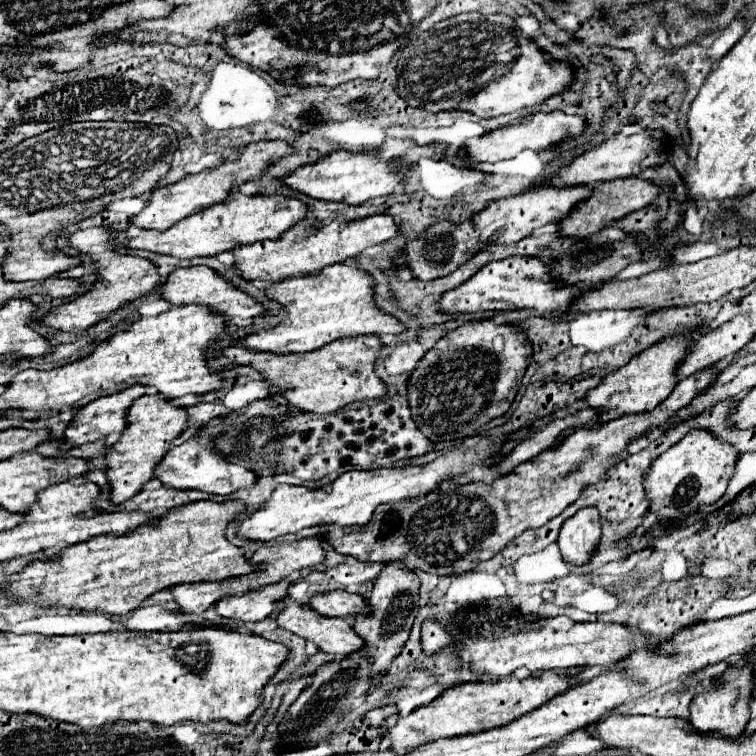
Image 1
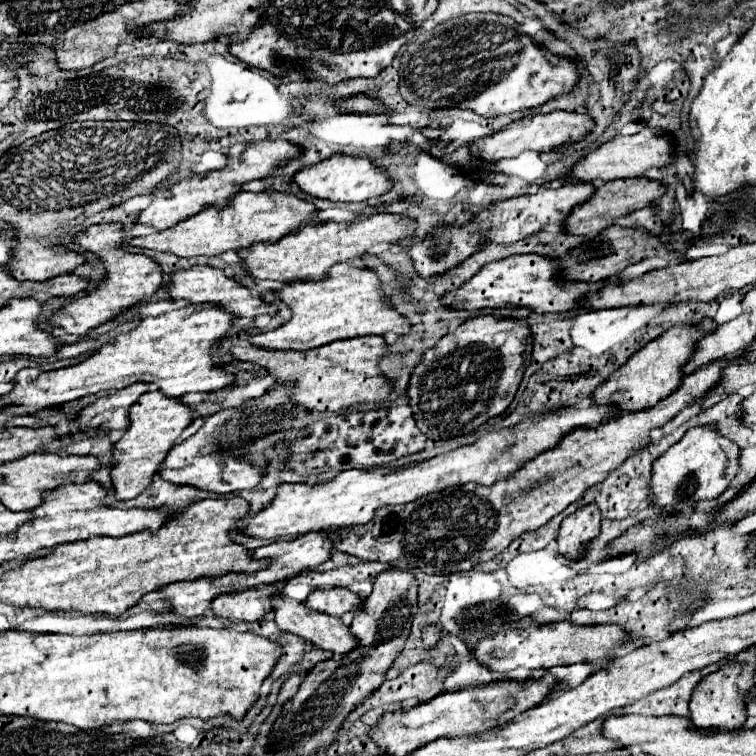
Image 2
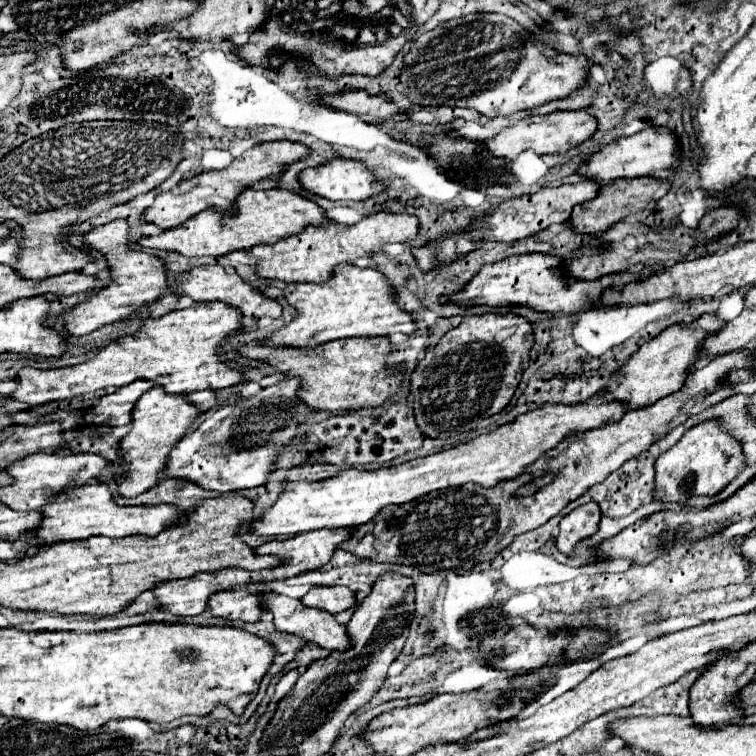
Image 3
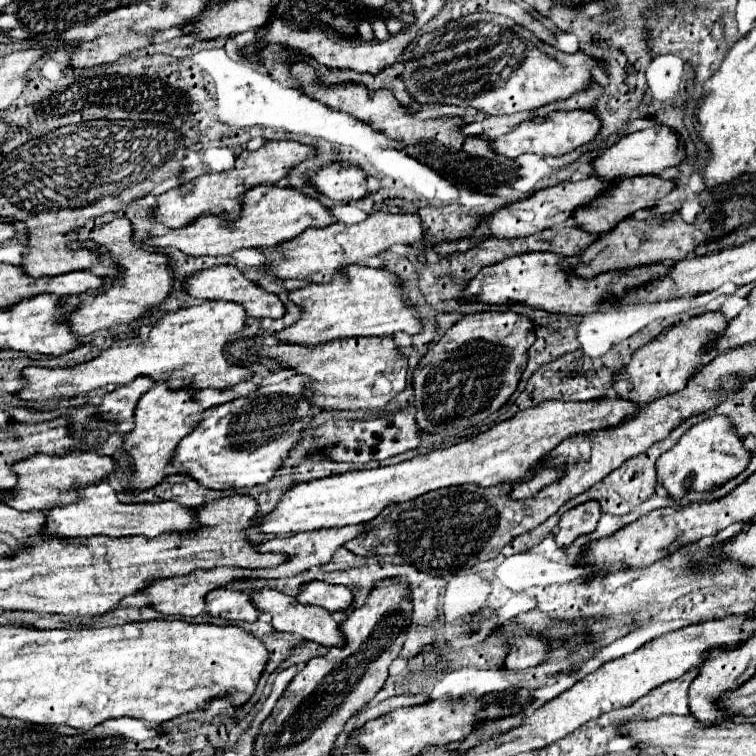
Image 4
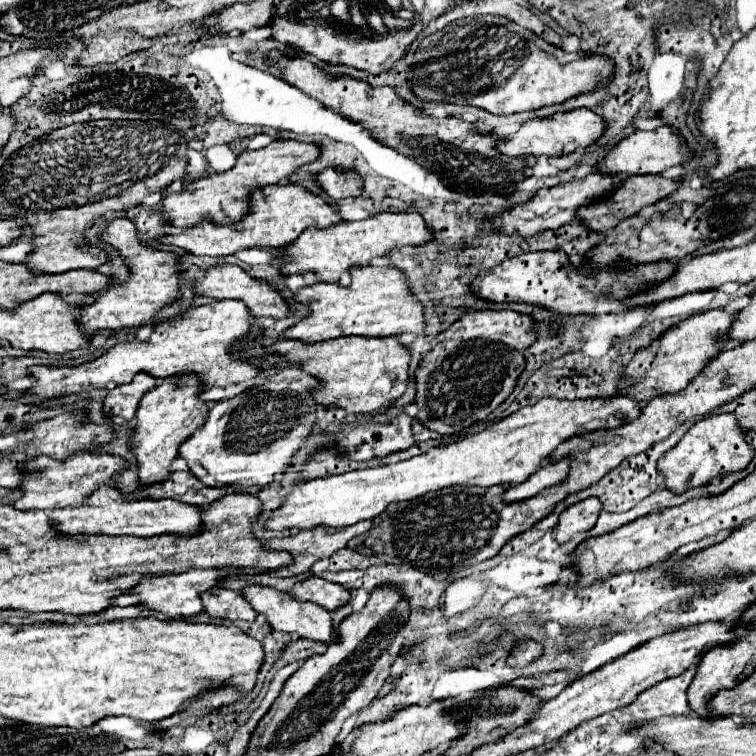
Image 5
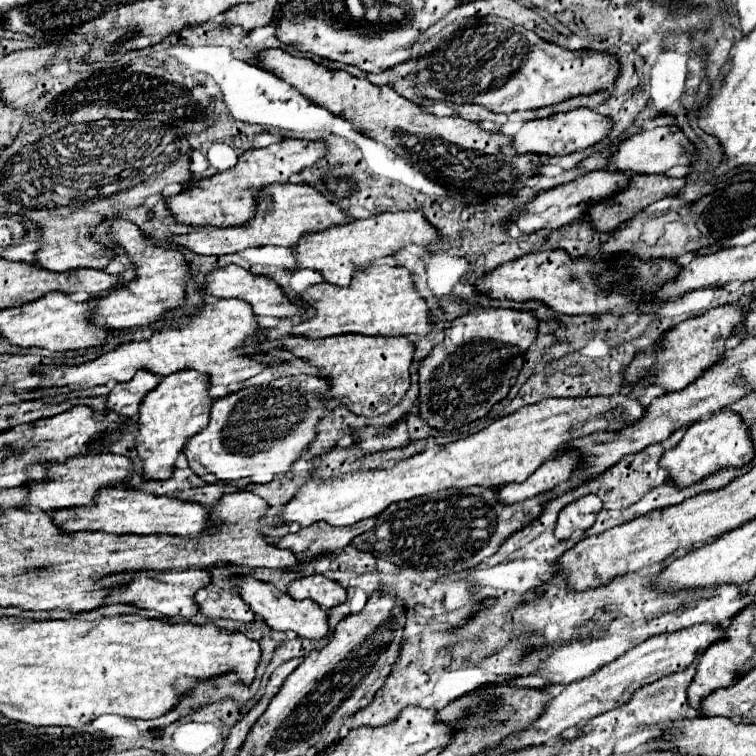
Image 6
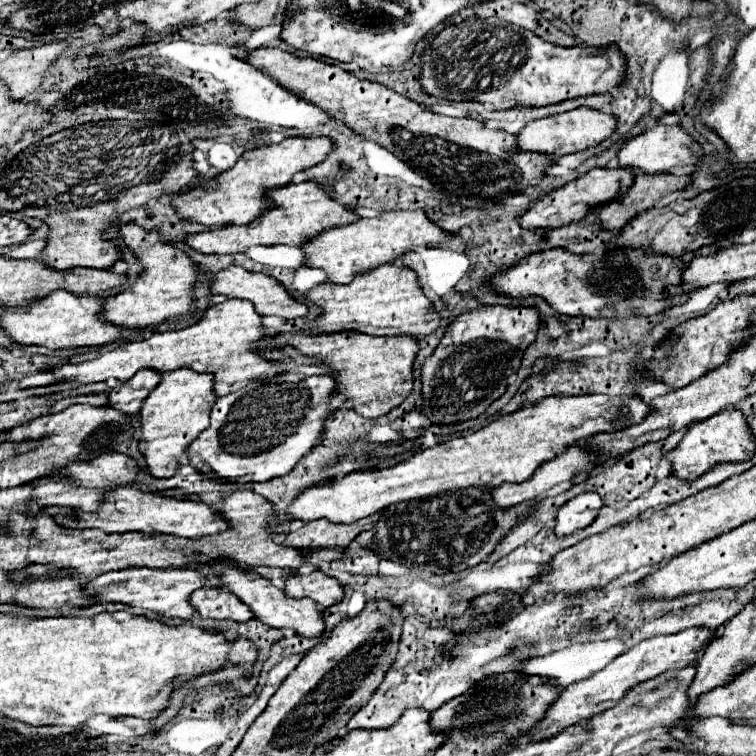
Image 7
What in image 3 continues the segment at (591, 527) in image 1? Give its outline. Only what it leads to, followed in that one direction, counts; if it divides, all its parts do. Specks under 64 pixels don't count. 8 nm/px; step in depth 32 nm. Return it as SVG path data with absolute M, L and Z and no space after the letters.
M596 502L582 504L576 510L568 512L560 520L560 534L556 538L558 550L562 550L564 554L570 554L578 540L596 532L598 522L600 522L600 508Z

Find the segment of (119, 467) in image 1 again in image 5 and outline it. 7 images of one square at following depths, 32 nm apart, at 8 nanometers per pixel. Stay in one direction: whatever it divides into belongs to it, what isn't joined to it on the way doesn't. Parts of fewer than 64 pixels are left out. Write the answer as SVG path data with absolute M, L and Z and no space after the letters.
M180 374L164 378L156 388L152 388L138 406L136 412L136 434L132 440L132 450L140 464L140 482L164 482L170 478L170 464L176 460L180 444L200 430L208 418L208 402L202 400L204 384L196 374Z

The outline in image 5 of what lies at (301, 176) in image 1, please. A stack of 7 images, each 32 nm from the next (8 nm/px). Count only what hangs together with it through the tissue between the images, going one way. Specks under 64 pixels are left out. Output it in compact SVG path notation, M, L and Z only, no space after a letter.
M326 168L318 176L318 184L332 196L334 200L352 198L362 192L362 184L354 172L336 172L334 168Z

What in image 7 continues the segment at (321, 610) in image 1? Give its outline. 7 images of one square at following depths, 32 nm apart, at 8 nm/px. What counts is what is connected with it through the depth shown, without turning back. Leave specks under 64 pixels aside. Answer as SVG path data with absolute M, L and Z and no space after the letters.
M314 570L310 574L290 574L284 580L284 594L290 598L312 598L322 608L328 608L342 600L344 592L336 578L326 576L320 570Z

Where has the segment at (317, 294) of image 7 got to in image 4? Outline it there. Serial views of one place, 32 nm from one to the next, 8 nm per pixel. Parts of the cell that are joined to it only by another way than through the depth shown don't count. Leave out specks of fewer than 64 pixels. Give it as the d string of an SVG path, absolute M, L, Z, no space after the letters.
M352 266L346 274L348 284L342 280L332 280L328 284L312 282L290 292L290 300L304 308L304 316L276 334L276 340L314 346L326 340L350 336L392 336L396 332L422 332L420 308L404 300L404 284L394 272L386 268Z

